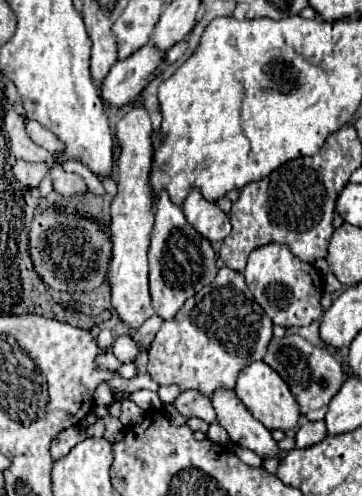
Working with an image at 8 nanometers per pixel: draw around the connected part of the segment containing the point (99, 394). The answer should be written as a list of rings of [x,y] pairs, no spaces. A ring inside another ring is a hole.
[[[99,383],[93,397],[95,397],[97,405],[109,405],[113,401],[113,391],[111,391],[111,387],[107,383]]]

